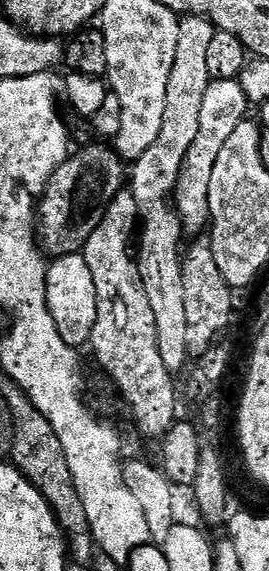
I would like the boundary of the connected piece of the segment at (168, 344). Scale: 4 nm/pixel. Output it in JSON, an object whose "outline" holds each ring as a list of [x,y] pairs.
{"outline":[[[186,16],[181,19],[178,26],[178,50],[174,54],[174,70],[170,70],[170,82],[166,86],[166,110],[162,114],[162,130],[154,146],[150,146],[150,150],[146,150],[146,154],[142,154],[142,158],[135,160],[130,168],[130,191],[136,200],[140,211],[139,219],[142,221],[142,231],[138,236],[140,281],[146,290],[150,311],[154,314],[154,326],[158,334],[158,354],[162,354],[162,362],[165,363],[166,370],[173,374],[179,374],[184,367],[187,369],[190,357],[186,350],[186,290],[182,290],[182,270],[184,269],[182,248],[180,252],[182,225],[175,207],[170,206],[170,201],[176,191],[176,183],[186,154],[190,146],[194,146],[194,138],[198,138],[198,118],[202,114],[202,98],[206,98],[206,90],[212,83],[210,70],[206,67],[206,53],[216,32],[211,20],[201,16]]]}

